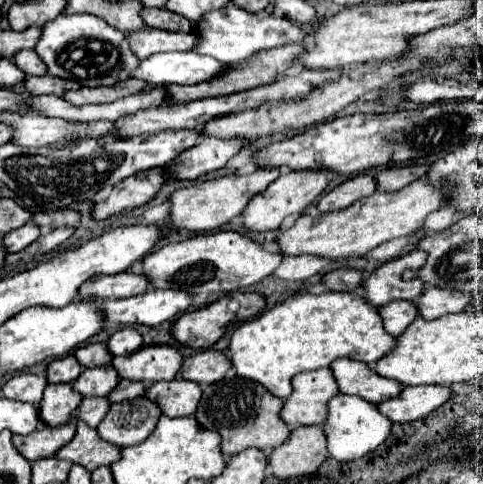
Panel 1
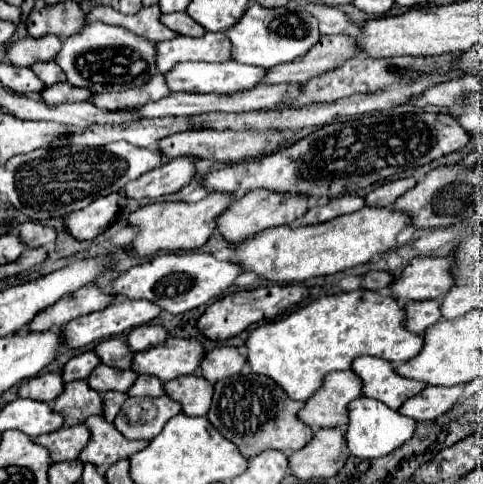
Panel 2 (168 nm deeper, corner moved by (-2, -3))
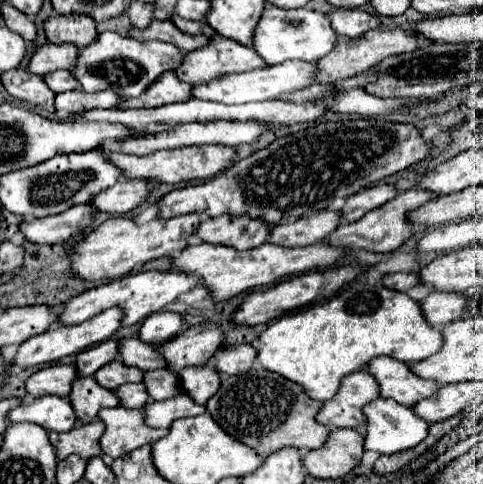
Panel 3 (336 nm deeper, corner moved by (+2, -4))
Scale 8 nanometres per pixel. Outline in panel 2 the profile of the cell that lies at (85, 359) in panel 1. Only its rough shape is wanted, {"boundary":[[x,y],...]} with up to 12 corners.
{"boundary":[[121,338],[97,344],[101,362],[119,370],[131,368],[133,350]]}

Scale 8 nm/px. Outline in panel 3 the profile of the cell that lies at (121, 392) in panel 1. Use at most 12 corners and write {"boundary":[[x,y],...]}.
{"boundary":[[145,371],[143,385],[153,401],[179,393],[177,375]]}

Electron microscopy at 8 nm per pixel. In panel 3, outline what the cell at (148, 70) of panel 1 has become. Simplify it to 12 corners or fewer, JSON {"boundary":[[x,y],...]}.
{"boundary":[[285,61],[193,85],[195,99],[269,101],[313,83],[315,65]]}

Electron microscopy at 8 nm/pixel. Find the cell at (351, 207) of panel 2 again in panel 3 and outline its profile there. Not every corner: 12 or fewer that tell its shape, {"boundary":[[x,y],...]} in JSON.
{"boundary":[[317,211],[277,225],[271,243],[309,245],[339,227],[339,211]]}

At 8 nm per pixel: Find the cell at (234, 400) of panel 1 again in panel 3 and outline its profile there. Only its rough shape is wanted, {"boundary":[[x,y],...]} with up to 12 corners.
{"boundary":[[259,365],[205,407],[261,459],[317,449],[321,401]]}

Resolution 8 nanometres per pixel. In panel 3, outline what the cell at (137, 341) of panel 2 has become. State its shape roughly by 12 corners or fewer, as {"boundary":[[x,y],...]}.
{"boundary":[[177,313],[149,315],[139,339],[153,347],[177,335],[183,319]]}

